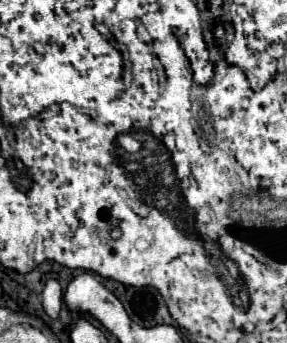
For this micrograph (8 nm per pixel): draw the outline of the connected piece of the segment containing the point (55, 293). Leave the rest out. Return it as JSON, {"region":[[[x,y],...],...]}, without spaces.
{"region":[[[48,281],[42,291],[42,305],[50,319],[56,319],[62,309],[62,287],[58,281]]]}

